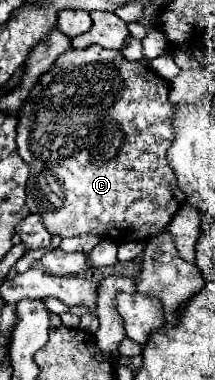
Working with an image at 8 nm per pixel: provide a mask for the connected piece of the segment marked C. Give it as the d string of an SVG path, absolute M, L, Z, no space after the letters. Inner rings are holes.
M88 46L82 50L70 48L68 52L58 56L58 60L52 64L52 68L46 74L40 76L38 84L30 90L28 98L22 104L22 110L18 116L16 146L22 160L30 166L30 178L26 186L26 206L30 208L32 214L42 216L42 224L50 234L58 234L62 238L78 236L78 234L98 234L98 236L106 236L106 240L112 240L116 244L124 244L124 242L146 242L164 232L172 216L184 204L184 194L176 186L176 176L166 160L166 150L170 148L174 140L174 128L172 128L174 104L168 102L168 90L170 90L168 80L158 76L152 68L144 66L142 62L126 60L120 50L106 50L102 46Z

